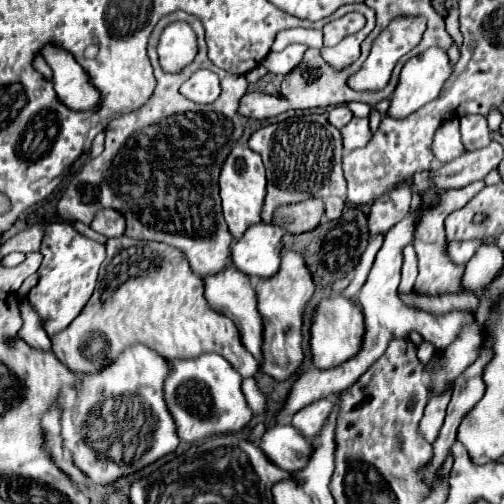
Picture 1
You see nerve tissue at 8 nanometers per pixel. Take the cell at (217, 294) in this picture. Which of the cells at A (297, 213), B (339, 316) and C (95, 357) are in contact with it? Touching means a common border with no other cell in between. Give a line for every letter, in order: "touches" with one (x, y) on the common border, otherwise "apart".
A: apart
B: apart
C: touches (229, 319)

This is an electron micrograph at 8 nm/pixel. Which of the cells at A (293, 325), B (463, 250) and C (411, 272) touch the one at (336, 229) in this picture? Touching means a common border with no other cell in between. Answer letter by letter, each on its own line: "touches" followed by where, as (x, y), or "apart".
A: touches (304, 262)
B: apart
C: apart

